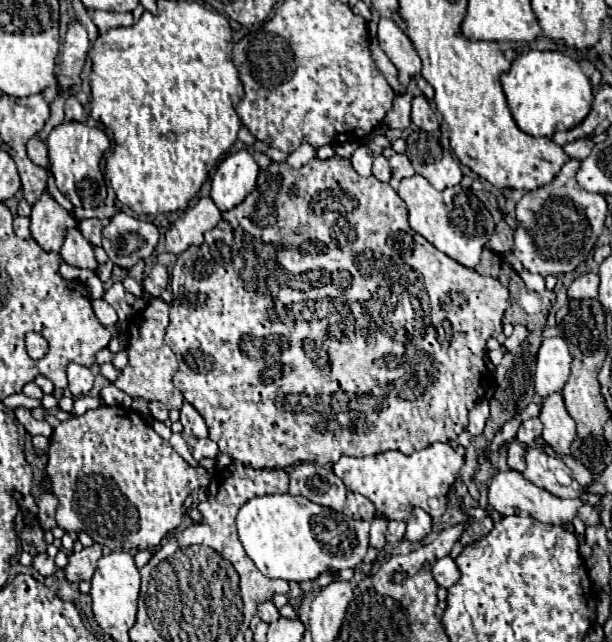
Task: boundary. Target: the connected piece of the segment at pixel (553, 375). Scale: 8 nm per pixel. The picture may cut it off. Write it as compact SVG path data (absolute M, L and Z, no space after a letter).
M560 336L544 338L536 356L536 392L540 396L548 396L562 390L570 376L570 364L572 356L566 342Z

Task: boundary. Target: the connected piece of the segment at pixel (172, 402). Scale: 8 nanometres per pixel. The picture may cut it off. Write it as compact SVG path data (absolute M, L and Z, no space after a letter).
M154 298L142 312L134 316L128 328L128 366L116 378L114 386L132 398L144 398L148 402L158 400L168 408L180 408L184 396L172 384L172 376L178 370L178 362L172 348L164 342L166 326L168 326L168 304L162 302L160 298Z

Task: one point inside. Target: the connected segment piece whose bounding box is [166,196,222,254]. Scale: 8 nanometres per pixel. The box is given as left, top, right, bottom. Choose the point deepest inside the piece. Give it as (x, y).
(188, 229)

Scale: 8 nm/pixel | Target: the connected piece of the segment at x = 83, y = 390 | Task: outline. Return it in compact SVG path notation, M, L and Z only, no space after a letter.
M72 362L68 366L68 390L72 392L72 396L78 398L88 394L92 386L94 386L94 374L90 372L90 368Z

